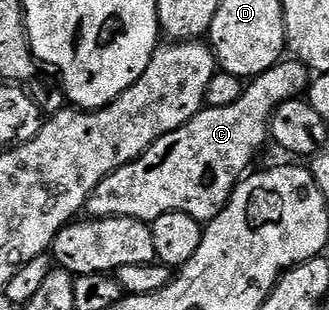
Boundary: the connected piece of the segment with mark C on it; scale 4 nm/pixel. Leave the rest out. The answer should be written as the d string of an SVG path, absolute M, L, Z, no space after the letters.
M282 59L280 64L271 66L271 70L252 77L246 83L245 92L239 102L231 102L231 106L202 108L199 114L195 114L195 118L191 118L191 122L159 138L159 142L152 144L138 160L132 160L118 172L112 172L107 178L103 178L89 195L84 211L99 220L105 220L108 216L126 216L132 220L152 222L168 212L191 214L191 218L202 222L214 220L224 210L225 203L229 201L246 173L254 167L253 159L260 154L265 140L267 144L270 139L269 119L273 117L273 111L283 102L298 99L306 91L310 80L310 69L300 60Z

